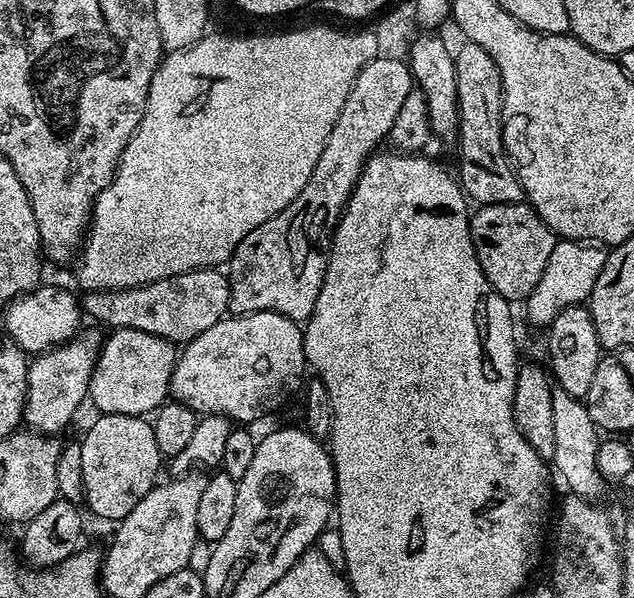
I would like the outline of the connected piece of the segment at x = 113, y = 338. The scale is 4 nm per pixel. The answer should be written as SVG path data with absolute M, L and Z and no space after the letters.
M113 329L107 339L103 339L102 345L96 355L96 367L92 373L92 379L88 385L88 398L97 406L100 414L135 414L148 416L157 409L158 402L152 398L163 399L169 393L172 385L172 373L176 367L178 350L171 342L158 336L150 336L150 332L138 332L137 330Z

